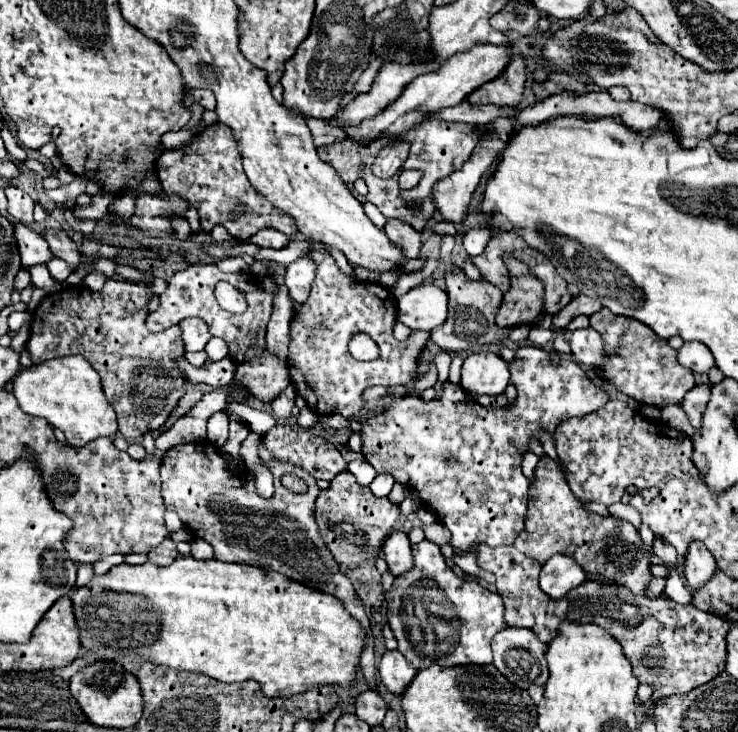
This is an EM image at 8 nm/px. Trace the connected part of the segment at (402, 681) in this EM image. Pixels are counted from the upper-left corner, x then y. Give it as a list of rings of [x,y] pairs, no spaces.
[[[388,650],[382,656],[378,670],[380,670],[382,684],[392,694],[402,694],[402,690],[412,682],[414,674],[418,672],[416,668],[410,666],[410,662],[406,662],[406,658],[398,650]]]

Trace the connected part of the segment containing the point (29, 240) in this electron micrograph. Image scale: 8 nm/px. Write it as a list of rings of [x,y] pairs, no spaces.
[[[14,224],[14,238],[18,238],[18,252],[22,258],[22,266],[30,268],[34,264],[46,264],[52,258],[48,242],[24,224]]]

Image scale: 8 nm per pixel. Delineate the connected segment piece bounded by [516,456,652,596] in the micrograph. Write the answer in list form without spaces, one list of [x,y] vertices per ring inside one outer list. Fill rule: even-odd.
[[[540,456],[534,478],[530,480],[530,494],[532,498],[528,500],[526,526],[520,534],[520,542],[516,542],[518,550],[538,560],[540,564],[544,564],[554,554],[566,554],[574,558],[588,574],[600,574],[618,586],[626,586],[632,590],[632,594],[646,596],[652,578],[650,554],[642,544],[636,528],[632,530],[632,526],[620,518],[604,518],[586,510],[584,504],[574,498],[566,486],[562,468],[550,456]]]

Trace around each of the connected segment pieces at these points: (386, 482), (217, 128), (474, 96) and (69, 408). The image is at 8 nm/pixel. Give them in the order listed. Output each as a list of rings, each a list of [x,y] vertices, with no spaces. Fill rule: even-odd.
[[[378,472],[376,478],[374,478],[372,484],[370,484],[370,490],[372,490],[376,496],[388,496],[390,490],[392,490],[392,486],[394,486],[394,478],[390,478],[390,474]]]
[[[216,122],[204,126],[190,144],[164,150],[156,160],[156,174],[166,194],[178,194],[198,210],[200,228],[204,232],[210,232],[214,224],[222,224],[230,236],[242,240],[248,240],[262,228],[276,228],[286,236],[296,234],[294,218],[272,206],[250,186],[238,148],[234,146],[232,130],[226,124]]]
[[[512,54],[506,70],[482,84],[468,96],[468,102],[474,106],[480,104],[496,104],[496,106],[518,106],[522,100],[526,84],[526,58],[522,54]]]
[[[82,356],[52,358],[30,368],[20,368],[12,386],[20,408],[30,416],[46,418],[54,428],[60,428],[70,446],[84,446],[100,436],[112,438],[118,430],[116,412],[102,392],[100,376]]]

